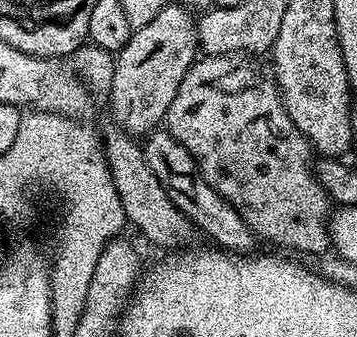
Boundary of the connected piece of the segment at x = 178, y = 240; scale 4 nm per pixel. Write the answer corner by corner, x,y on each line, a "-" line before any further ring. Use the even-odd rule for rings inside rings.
118,126
112,127
112,129
108,136
102,137
103,153
107,156
107,165
111,171
113,186
117,190
117,198
121,200
121,206
127,215
128,225
132,229
135,227
149,243
156,244
159,248
175,248
178,244
185,243
190,238
191,232
193,233
193,225
185,214
181,214
177,210
177,206
173,206
169,194
165,194
165,186
161,186
161,182
157,182
157,174
153,174
153,170
149,170
149,162
145,162
145,154
140,141
134,136
127,135

